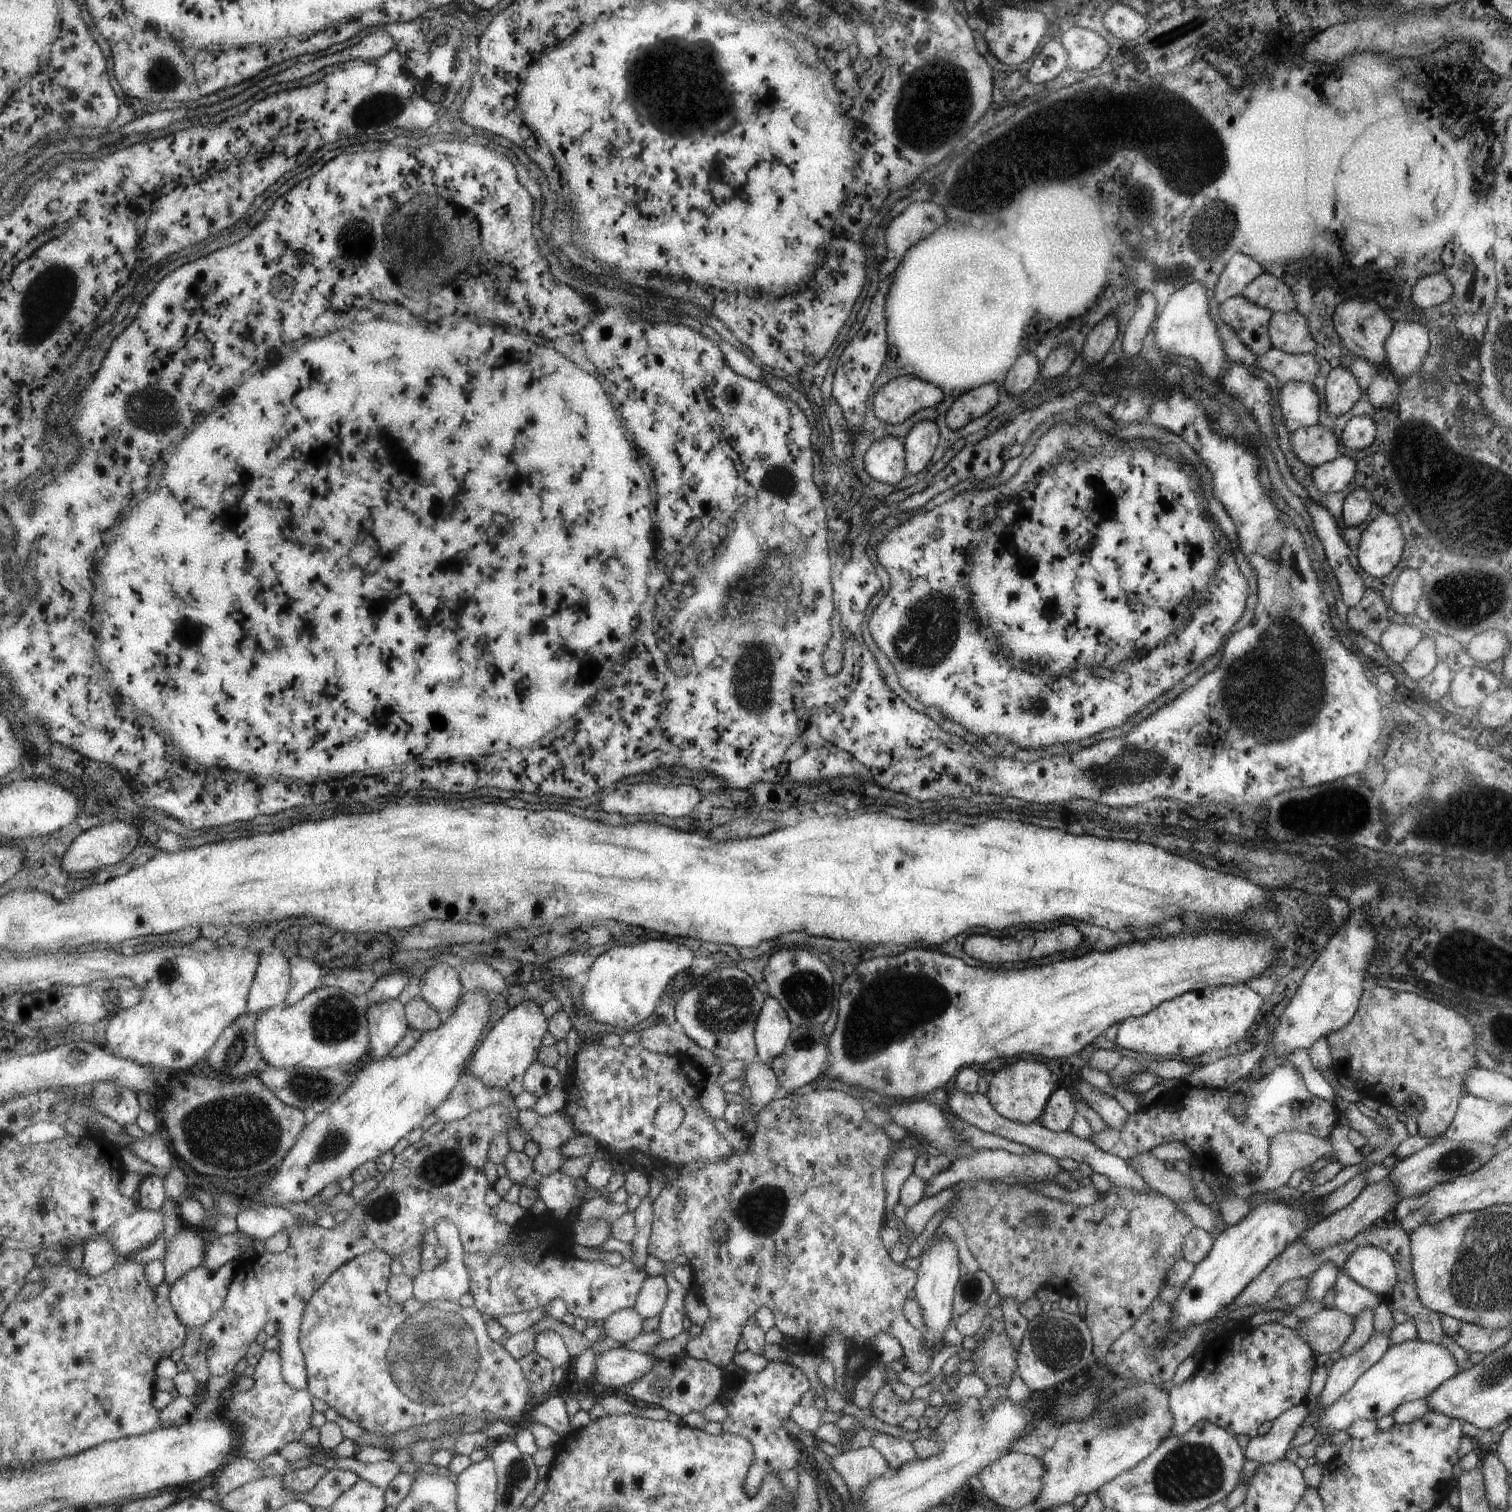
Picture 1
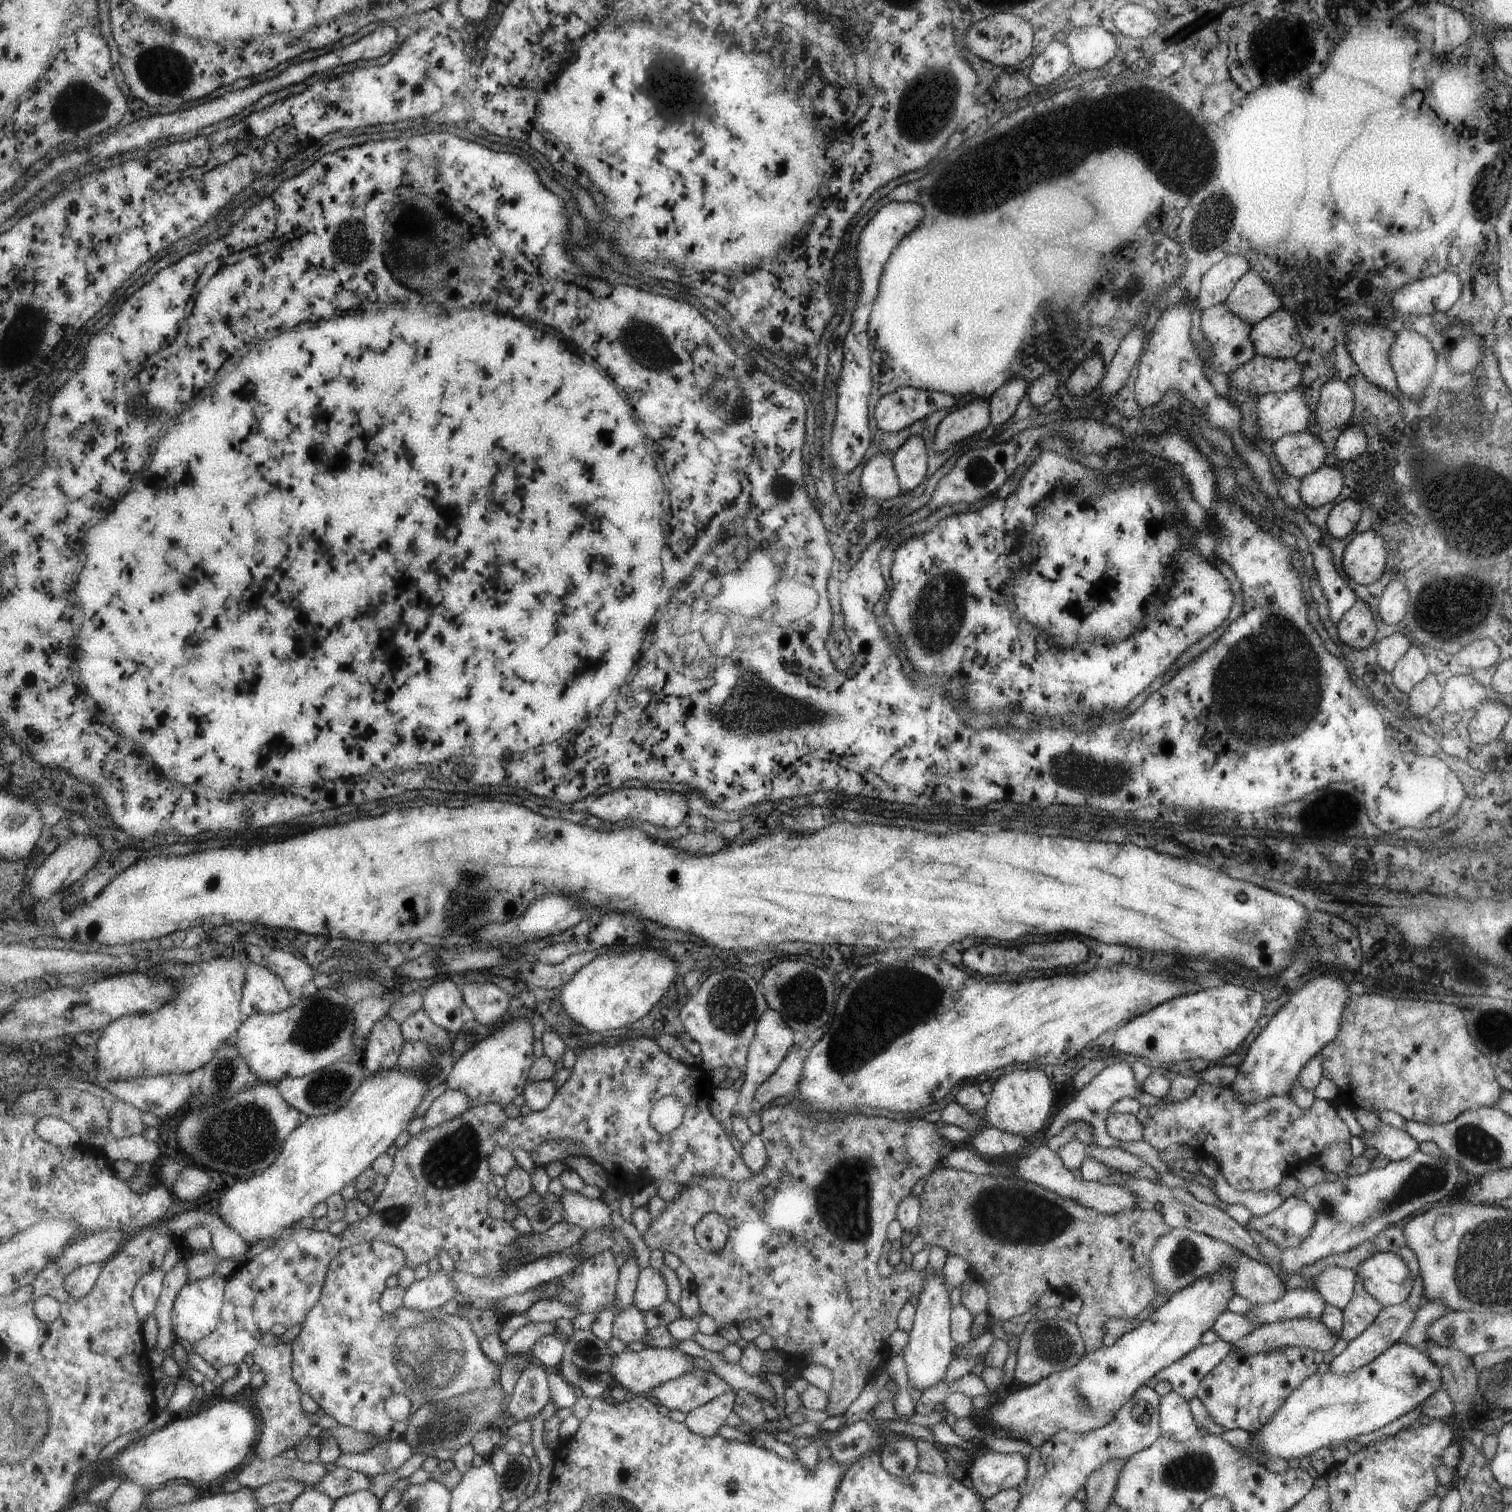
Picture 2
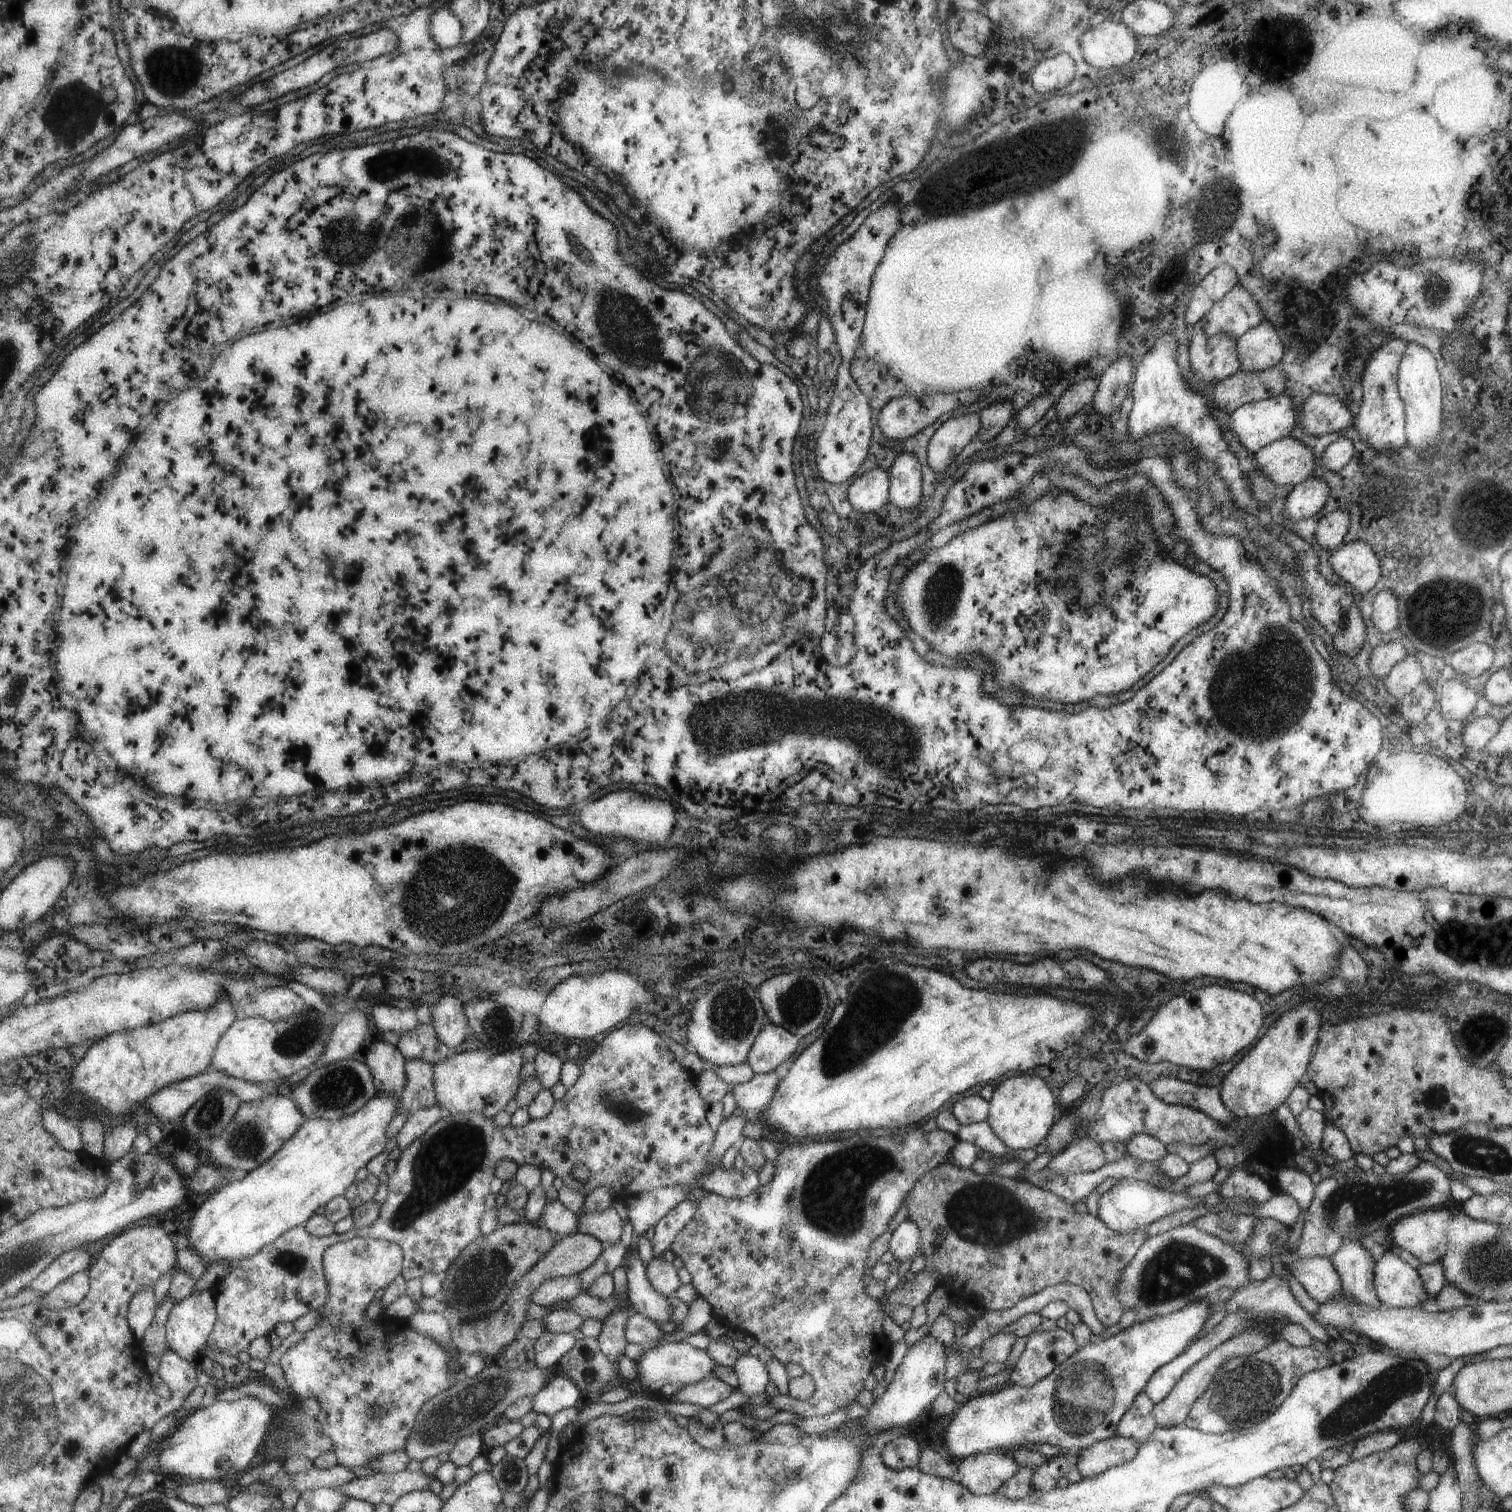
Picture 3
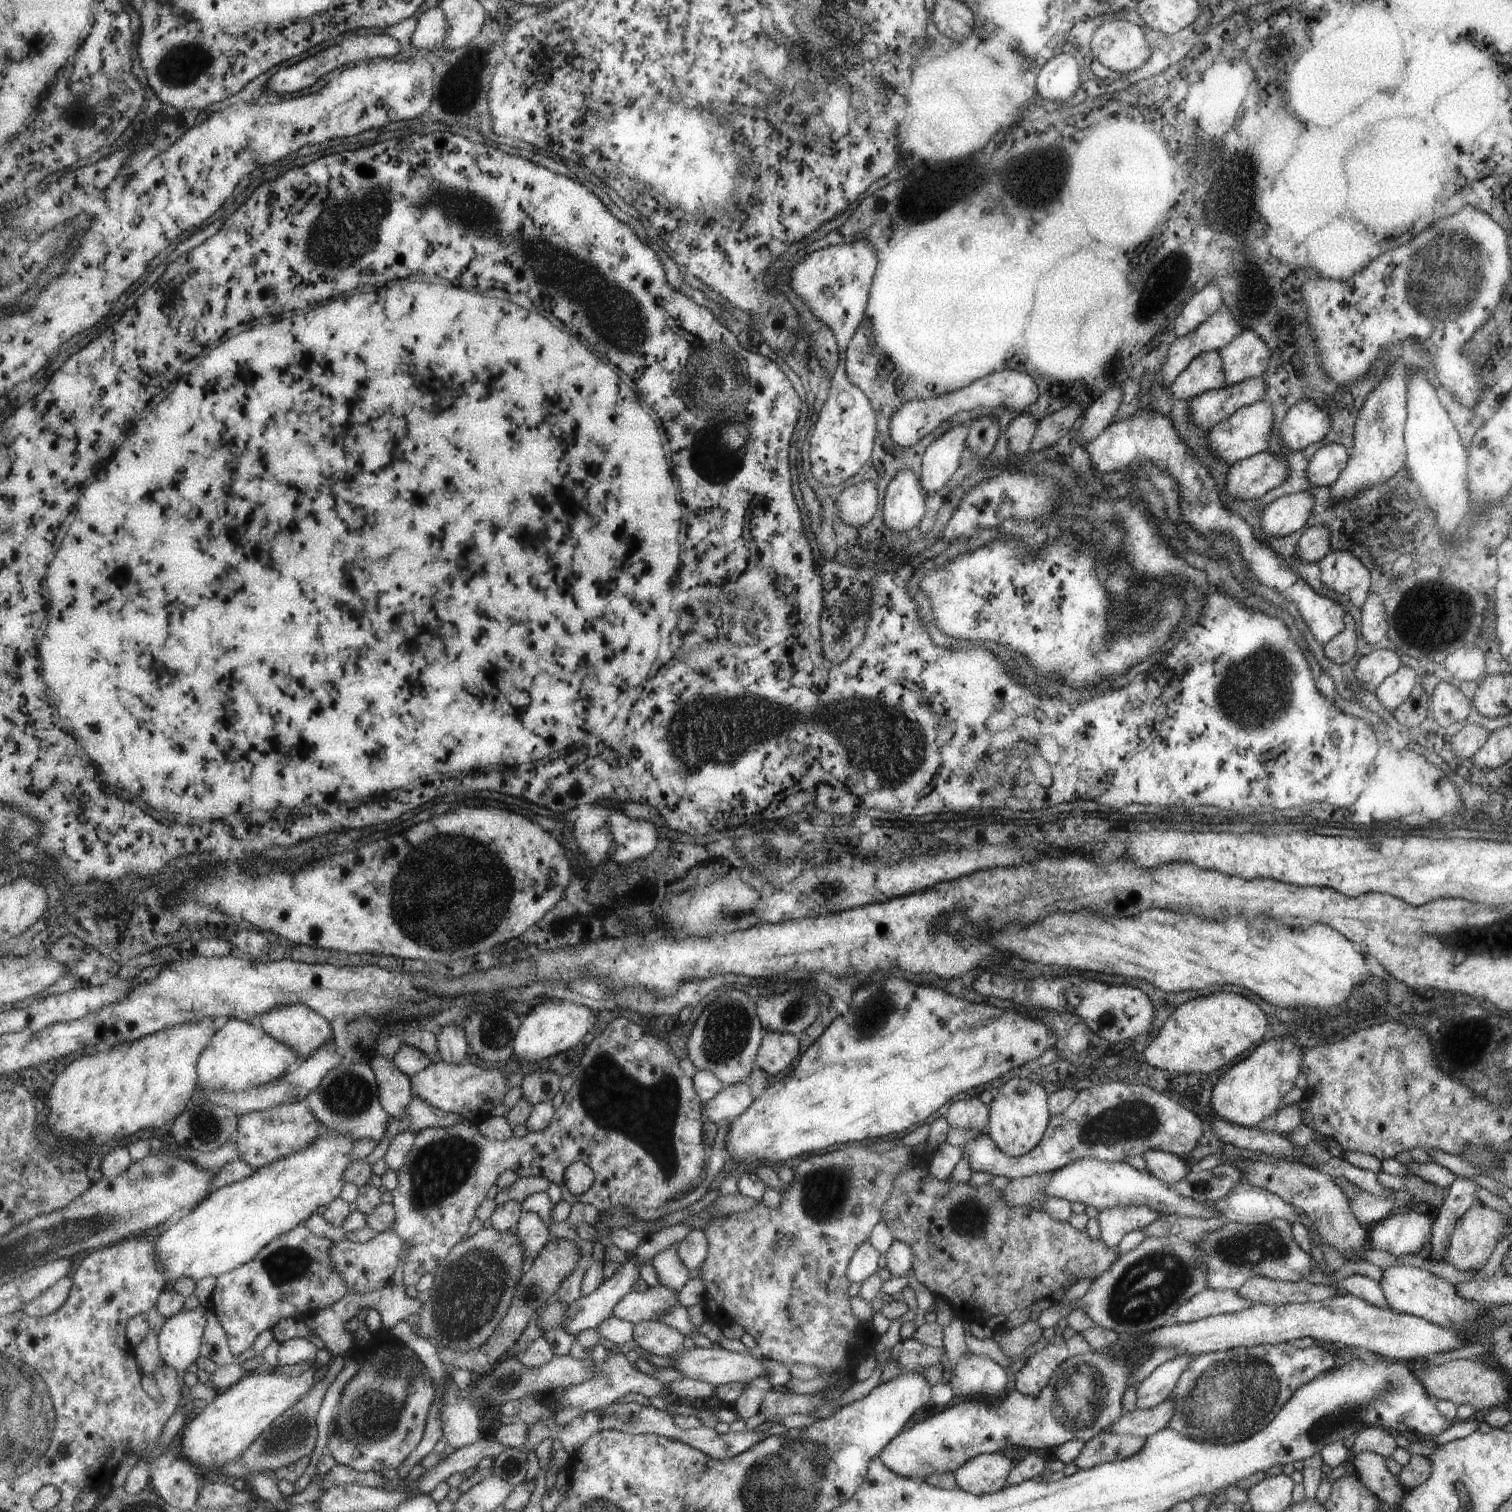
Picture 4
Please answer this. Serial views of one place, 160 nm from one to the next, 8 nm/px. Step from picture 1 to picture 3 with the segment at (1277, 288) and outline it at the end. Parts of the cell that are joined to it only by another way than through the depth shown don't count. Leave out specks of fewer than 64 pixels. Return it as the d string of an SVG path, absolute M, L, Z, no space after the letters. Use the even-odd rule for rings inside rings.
M1235 283L1235 286L1215 302L1203 317L1206 318L1202 328L1205 336L1210 337L1214 334L1225 333L1237 338L1246 330L1262 321L1262 308L1257 304L1257 301L1251 296L1249 291L1241 288L1239 283Z

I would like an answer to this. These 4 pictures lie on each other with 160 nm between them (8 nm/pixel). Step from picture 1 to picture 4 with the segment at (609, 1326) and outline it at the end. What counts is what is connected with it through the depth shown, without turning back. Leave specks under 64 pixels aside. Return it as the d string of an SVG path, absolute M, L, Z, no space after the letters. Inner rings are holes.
M657 1319L641 1321L635 1325L634 1341L648 1353L673 1355L683 1346L685 1335L679 1329Z

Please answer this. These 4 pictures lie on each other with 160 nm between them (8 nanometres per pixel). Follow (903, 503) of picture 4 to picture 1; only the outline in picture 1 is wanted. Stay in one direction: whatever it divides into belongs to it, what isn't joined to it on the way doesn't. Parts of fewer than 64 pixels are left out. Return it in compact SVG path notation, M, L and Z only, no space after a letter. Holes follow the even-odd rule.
M917 421L902 439L904 446L904 465L909 474L923 470L935 450L938 439L938 428L935 421Z

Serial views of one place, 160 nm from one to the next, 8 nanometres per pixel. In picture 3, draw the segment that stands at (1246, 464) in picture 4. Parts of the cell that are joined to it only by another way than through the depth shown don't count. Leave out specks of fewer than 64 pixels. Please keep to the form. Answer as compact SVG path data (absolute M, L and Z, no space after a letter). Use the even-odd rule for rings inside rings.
M1281 437L1263 448L1252 453L1253 464L1257 464L1257 471L1261 471L1264 477L1273 484L1280 485L1296 485L1303 482L1307 477L1311 476L1314 467L1314 456L1311 449L1305 446L1295 437Z

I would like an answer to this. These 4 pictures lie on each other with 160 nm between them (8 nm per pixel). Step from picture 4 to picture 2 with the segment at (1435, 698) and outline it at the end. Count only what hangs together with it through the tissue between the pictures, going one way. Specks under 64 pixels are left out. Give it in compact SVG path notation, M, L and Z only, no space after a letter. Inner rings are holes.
M1470 674L1454 675L1442 687L1441 705L1451 714L1475 709L1485 699L1486 688L1473 680Z

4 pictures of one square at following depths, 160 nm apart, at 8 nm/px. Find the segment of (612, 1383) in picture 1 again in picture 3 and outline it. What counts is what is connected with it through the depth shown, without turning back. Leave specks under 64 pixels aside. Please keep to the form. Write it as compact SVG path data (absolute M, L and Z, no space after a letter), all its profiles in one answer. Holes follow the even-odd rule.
M685 1342L667 1343L663 1346L645 1350L635 1363L638 1366L638 1377L635 1379L653 1392L661 1392L662 1388L668 1384L679 1383L684 1387L699 1382L707 1376L712 1376L712 1370L717 1364L705 1350L690 1346Z

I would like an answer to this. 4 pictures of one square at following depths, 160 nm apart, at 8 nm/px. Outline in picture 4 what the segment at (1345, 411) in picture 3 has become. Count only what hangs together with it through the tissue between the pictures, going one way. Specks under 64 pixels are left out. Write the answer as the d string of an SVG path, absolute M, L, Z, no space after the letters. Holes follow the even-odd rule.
M1299 400L1280 424L1278 432L1282 445L1292 451L1321 440L1331 428L1329 414L1311 400Z

